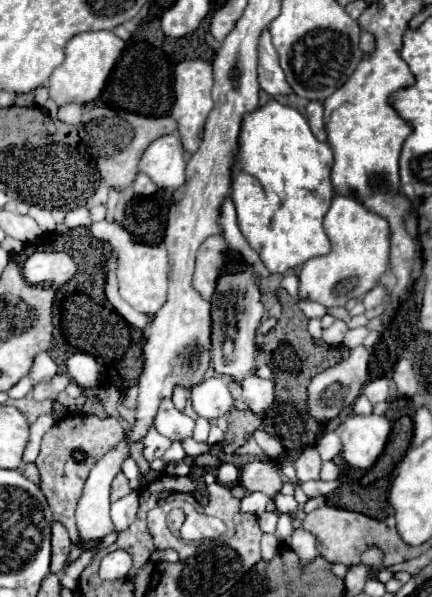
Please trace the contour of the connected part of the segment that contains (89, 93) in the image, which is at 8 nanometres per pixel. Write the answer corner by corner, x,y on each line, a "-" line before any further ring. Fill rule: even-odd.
108,30
82,32
82,34
74,36
66,44
64,62
50,76
50,84
48,84
50,98
58,106
66,106
66,104
72,104
72,102
78,102
78,104
94,102
102,94
102,88
104,88
118,56
122,54
124,46
126,46
124,40
120,40
114,32
108,32

